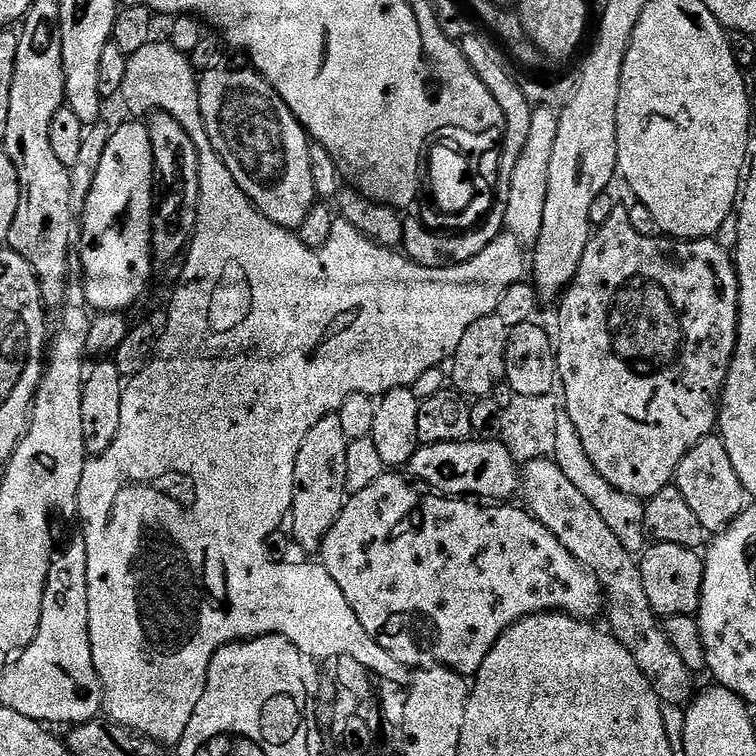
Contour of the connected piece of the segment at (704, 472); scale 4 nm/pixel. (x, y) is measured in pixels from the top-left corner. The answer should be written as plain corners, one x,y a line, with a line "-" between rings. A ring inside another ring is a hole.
709,434
696,441
676,465
674,487
686,498
686,506
694,510
697,525
711,530
721,529
730,519
739,515
746,506
746,493
738,474
726,454
726,446
719,435

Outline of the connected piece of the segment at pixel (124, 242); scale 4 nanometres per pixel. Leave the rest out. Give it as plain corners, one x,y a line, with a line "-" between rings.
143,123
124,124
108,140
97,159
93,182
87,189
84,204
84,233
80,236
80,264
84,267
82,291
85,301
98,312
126,310
144,290
146,275
154,270
150,239
150,185
152,184
152,147

